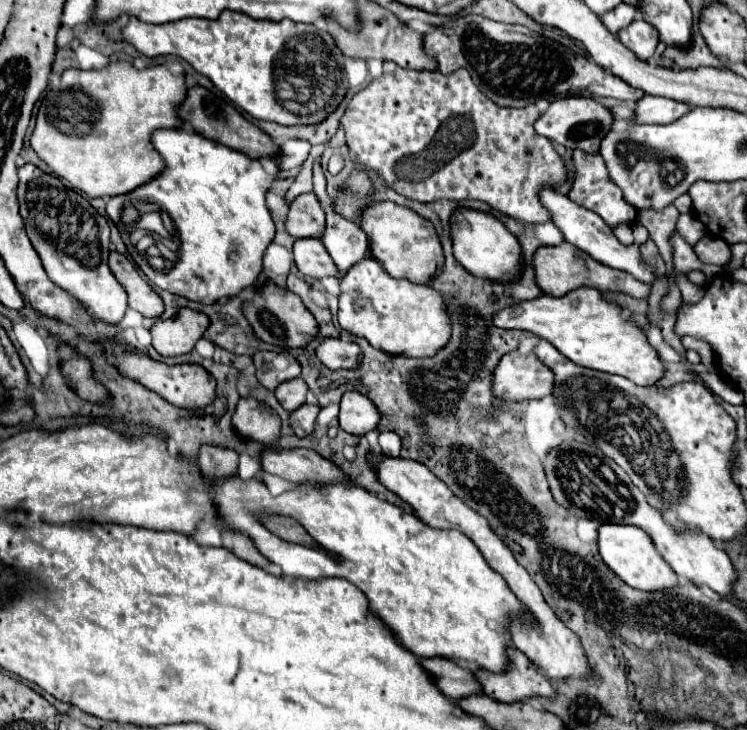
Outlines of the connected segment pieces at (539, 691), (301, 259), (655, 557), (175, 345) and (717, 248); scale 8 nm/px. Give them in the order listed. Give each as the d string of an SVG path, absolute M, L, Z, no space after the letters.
M515 646L507 648L507 670L503 674L487 674L487 670L475 670L475 678L483 682L483 692L499 702L517 702L527 696L555 696L551 682L533 670L527 656Z
M303 238L293 244L295 264L303 276L323 278L323 276L339 276L337 266L331 262L331 256L327 254L321 240L315 238Z
M603 524L599 528L599 552L603 562L629 586L643 592L663 592L677 586L677 574L661 558L653 540L639 526L621 526L621 524Z
M183 308L173 320L157 320L151 328L153 348L161 356L181 356L193 350L195 342L205 334L209 318L197 310Z
M705 236L693 246L697 258L705 264L717 264L717 266L727 266L731 262L731 250L729 244L723 242L721 238L715 236Z

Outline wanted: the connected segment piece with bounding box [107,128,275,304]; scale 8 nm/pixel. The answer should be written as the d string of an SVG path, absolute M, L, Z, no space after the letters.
M185 128L155 130L153 144L155 144L157 152L163 156L167 170L161 176L153 178L151 182L143 184L141 188L133 190L125 196L109 198L107 214L109 214L109 218L121 218L121 212L129 204L129 198L157 204L161 210L165 210L171 216L175 228L179 230L179 242L181 242L179 262L167 274L153 270L149 264L145 264L145 258L135 258L137 266L161 290L171 292L175 296L183 296L193 302L203 302L203 304L215 304L221 298L233 298L247 286L253 286L263 270L261 258L275 236L275 224L271 220L269 208L265 206L265 194L271 188L273 176L269 172L265 172L265 168L261 166L259 160L245 158L243 154L229 150L227 146L207 140L207 138L199 136L197 132L187 132Z

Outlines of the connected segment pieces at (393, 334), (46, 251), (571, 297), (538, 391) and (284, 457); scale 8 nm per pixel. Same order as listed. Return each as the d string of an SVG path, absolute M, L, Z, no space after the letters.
M373 258L361 260L343 276L339 324L343 330L367 338L373 348L407 358L431 358L431 354L437 354L451 340L447 298L427 284L391 278Z
M35 164L21 166L17 174L19 214L47 276L75 296L93 318L105 324L119 322L127 310L127 294L107 266L111 246L107 220L81 194L65 188L59 178L45 174Z
M589 286L571 290L561 298L543 294L535 300L513 304L495 314L493 322L499 328L531 332L551 342L571 362L583 368L625 376L637 386L653 386L665 374L665 366L657 350L649 344L647 332L637 322L625 320L619 304L607 300L599 290Z
M519 352L505 354L493 380L495 396L509 402L545 398L553 392L553 386L555 374L533 352L527 356Z
M309 448L291 450L265 450L261 454L261 466L267 474L279 476L289 482L345 482L343 470L333 462L321 458Z

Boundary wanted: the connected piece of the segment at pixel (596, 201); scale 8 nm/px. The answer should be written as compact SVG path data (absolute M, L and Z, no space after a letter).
M575 150L575 152L573 152L573 160L575 160L577 176L575 176L573 188L571 188L571 192L569 192L569 198L571 198L573 202L577 202L579 206L597 212L609 226L617 226L617 224L621 224L621 222L633 224L635 218L637 218L637 210L635 210L629 202L625 202L625 198L623 198L619 186L617 186L615 182L611 182L601 154L585 154L585 152L581 152L581 150Z

